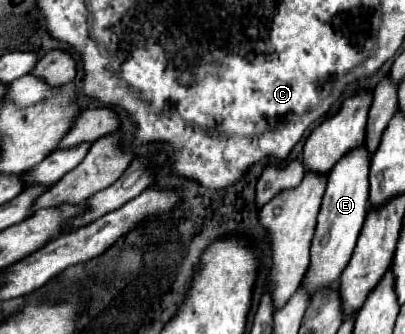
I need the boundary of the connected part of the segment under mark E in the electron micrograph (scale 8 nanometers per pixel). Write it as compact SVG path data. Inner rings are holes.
M362 142L362 146L356 146L350 152L346 152L342 160L328 174L328 186L326 186L322 208L318 214L318 226L316 226L316 234L314 234L312 250L310 250L310 266L302 280L308 294L320 288L334 286L350 260L350 254L356 246L356 240L358 240L358 234L360 234L360 228L364 224L368 204L370 204L368 202L370 158L372 158L370 150L366 142Z

